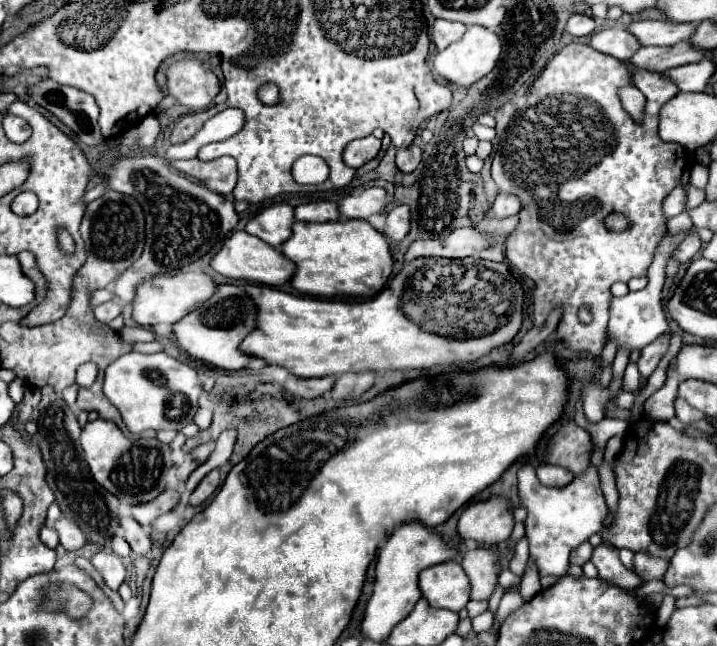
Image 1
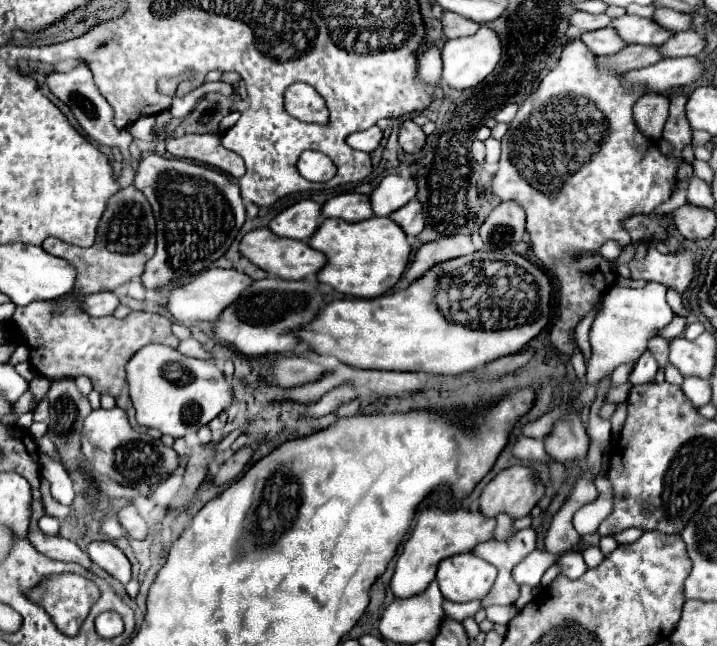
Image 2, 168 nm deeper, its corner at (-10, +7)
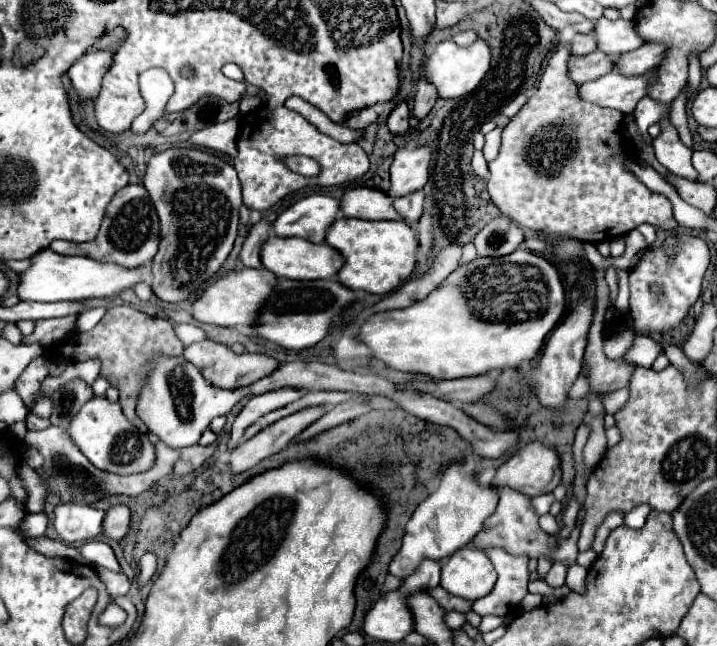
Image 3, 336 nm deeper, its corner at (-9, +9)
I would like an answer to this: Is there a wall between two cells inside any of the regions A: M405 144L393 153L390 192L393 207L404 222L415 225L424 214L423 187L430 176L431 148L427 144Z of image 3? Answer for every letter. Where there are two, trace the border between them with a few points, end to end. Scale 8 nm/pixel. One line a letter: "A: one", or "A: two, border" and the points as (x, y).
A: two, border (422, 189), (398, 195), (394, 198)

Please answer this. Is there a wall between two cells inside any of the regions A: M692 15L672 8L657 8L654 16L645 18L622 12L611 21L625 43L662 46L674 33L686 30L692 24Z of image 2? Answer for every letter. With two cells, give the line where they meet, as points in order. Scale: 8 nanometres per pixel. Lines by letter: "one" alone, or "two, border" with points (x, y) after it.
A: two, border (653, 16), (653, 19), (658, 24), (674, 32)

